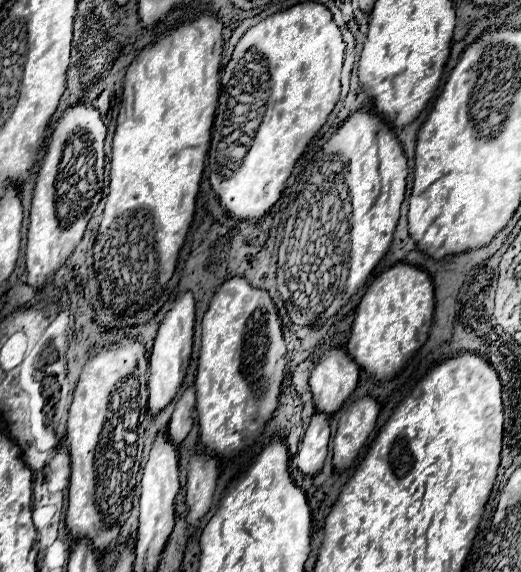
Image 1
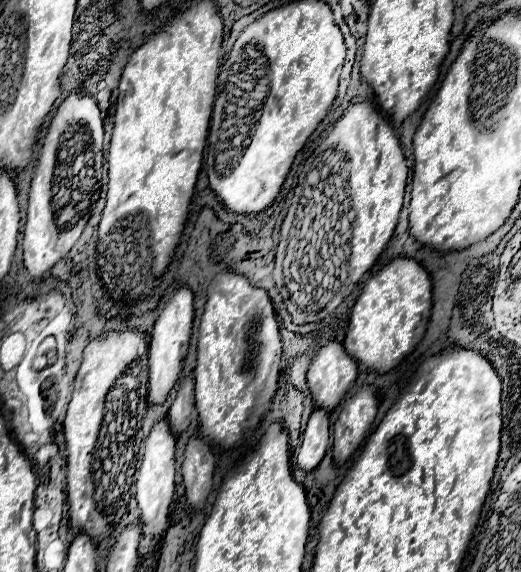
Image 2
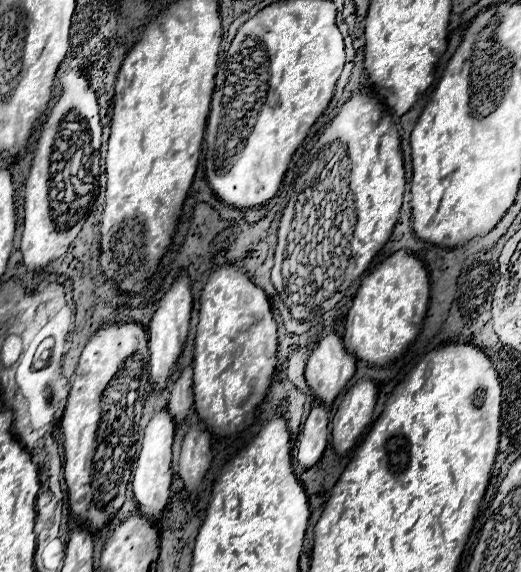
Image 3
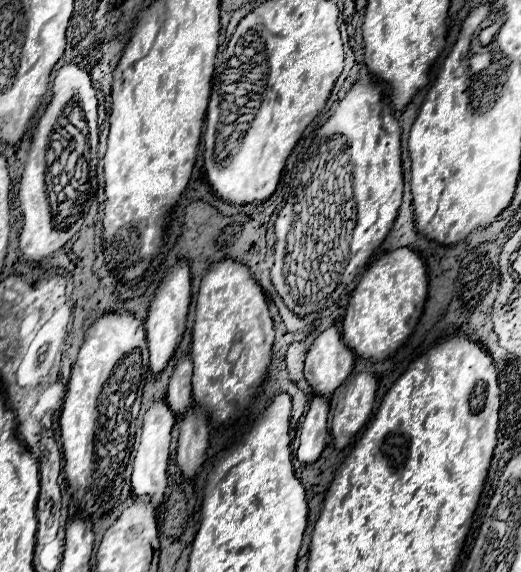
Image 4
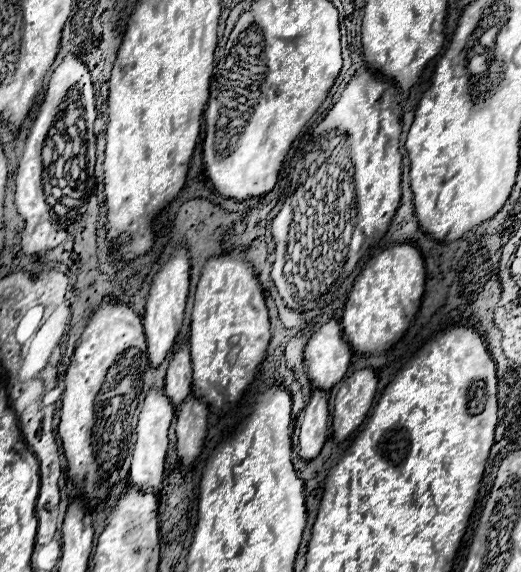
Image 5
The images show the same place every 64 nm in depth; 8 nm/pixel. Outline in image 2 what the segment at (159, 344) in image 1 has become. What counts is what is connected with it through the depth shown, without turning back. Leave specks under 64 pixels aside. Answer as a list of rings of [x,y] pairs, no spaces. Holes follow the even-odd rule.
[[[180,286],[172,298],[166,302],[164,310],[154,322],[152,340],[150,340],[150,388],[148,388],[148,402],[150,404],[162,404],[164,398],[170,394],[170,390],[176,386],[182,370],[182,360],[188,352],[188,340],[192,330],[192,292],[188,286]]]

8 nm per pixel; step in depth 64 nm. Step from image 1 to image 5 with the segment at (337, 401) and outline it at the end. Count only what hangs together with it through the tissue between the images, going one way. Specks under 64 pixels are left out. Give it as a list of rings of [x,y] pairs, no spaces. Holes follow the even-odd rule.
[[[336,318],[322,324],[304,346],[306,374],[312,380],[312,386],[324,392],[330,392],[332,386],[342,380],[350,366],[350,358],[352,350],[342,340],[342,330]]]

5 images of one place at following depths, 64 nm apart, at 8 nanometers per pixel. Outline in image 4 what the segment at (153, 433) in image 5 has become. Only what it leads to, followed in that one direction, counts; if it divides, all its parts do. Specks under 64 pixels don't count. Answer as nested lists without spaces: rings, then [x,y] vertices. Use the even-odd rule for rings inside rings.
[[[166,400],[152,402],[150,408],[144,414],[142,422],[142,436],[140,446],[134,456],[134,470],[132,470],[132,492],[138,496],[150,496],[154,506],[158,508],[164,502],[164,490],[166,490],[166,468],[168,468],[168,452],[170,452],[170,432],[176,422],[176,414],[170,410]]]

